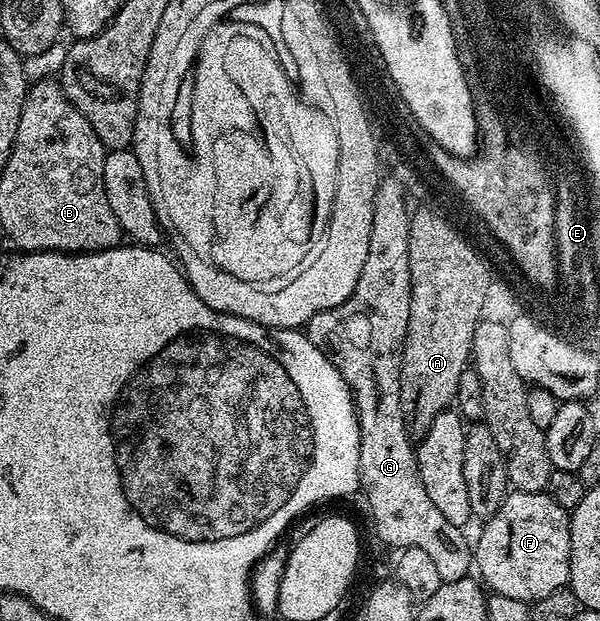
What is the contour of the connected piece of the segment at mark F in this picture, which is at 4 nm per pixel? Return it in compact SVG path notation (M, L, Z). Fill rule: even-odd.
M508 492L498 511L482 525L479 542L473 545L473 565L492 594L530 603L570 582L571 518L546 492Z

